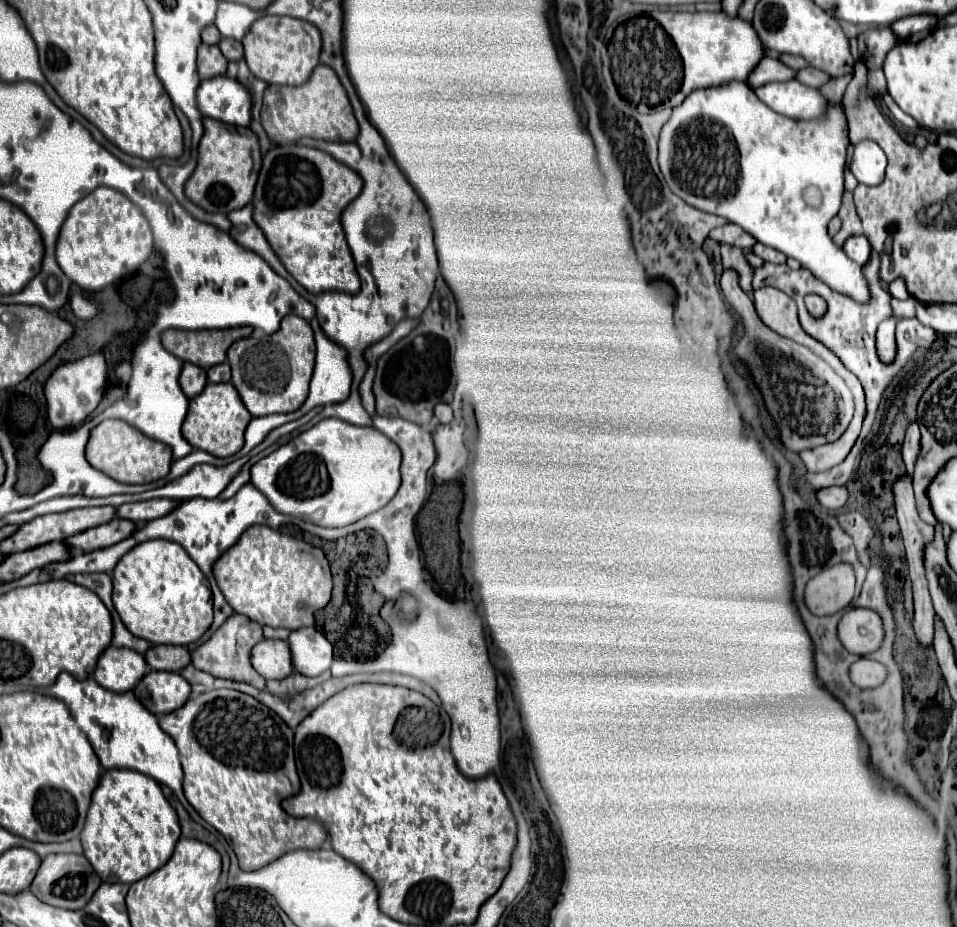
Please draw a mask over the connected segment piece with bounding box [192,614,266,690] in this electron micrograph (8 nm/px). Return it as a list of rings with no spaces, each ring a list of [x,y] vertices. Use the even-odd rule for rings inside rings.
[[[232,614],[214,634],[208,642],[204,642],[202,646],[198,646],[192,652],[192,666],[196,666],[198,670],[204,670],[212,676],[218,678],[228,678],[228,680],[236,680],[236,682],[246,682],[252,684],[254,688],[264,690],[266,688],[266,680],[256,674],[256,670],[250,664],[250,650],[262,640],[262,626],[258,622],[252,622],[250,618],[242,616],[242,614]]]

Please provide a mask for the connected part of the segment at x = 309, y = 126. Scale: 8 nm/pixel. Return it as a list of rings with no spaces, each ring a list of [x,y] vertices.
[[[316,66],[310,80],[302,86],[268,86],[264,92],[264,106],[262,106],[262,124],[268,134],[268,138],[274,144],[290,144],[298,142],[300,138],[316,138],[316,140],[328,140],[328,142],[352,142],[358,136],[358,122],[352,110],[352,104],[348,100],[348,94],[344,86],[340,84],[336,72],[330,66]]]

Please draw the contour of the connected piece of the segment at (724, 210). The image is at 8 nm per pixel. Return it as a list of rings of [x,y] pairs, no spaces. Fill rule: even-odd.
[[[730,82],[728,86],[694,90],[680,106],[674,108],[672,118],[664,124],[660,134],[658,162],[670,190],[684,202],[742,226],[746,232],[754,234],[758,242],[798,260],[832,290],[866,304],[872,296],[862,268],[852,262],[828,236],[828,222],[838,214],[844,192],[844,162],[848,144],[848,120],[842,104],[832,104],[820,122],[796,122],[770,110],[756,98],[748,84]],[[810,186],[820,186],[820,200],[816,200],[816,206],[810,206],[810,202],[804,200],[804,188]]]

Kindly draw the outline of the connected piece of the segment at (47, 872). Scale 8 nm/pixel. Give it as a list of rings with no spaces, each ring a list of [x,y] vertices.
[[[50,854],[42,860],[42,866],[30,886],[30,892],[50,906],[58,906],[58,908],[66,908],[66,910],[80,910],[90,902],[92,894],[98,890],[100,884],[102,884],[102,880],[98,878],[98,874],[92,870],[92,866],[88,864],[88,860],[84,856]]]

